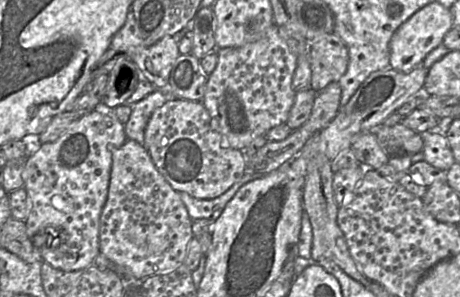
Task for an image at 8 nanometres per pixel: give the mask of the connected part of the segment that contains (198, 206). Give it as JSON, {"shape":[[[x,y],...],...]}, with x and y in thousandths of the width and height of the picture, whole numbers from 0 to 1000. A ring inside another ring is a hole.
{"shape":[[[537,569],[530,589],[489,650],[463,670],[430,670],[404,646],[391,646],[389,657],[417,744],[448,737],[465,747],[526,623],[570,593],[565,582]]]}

